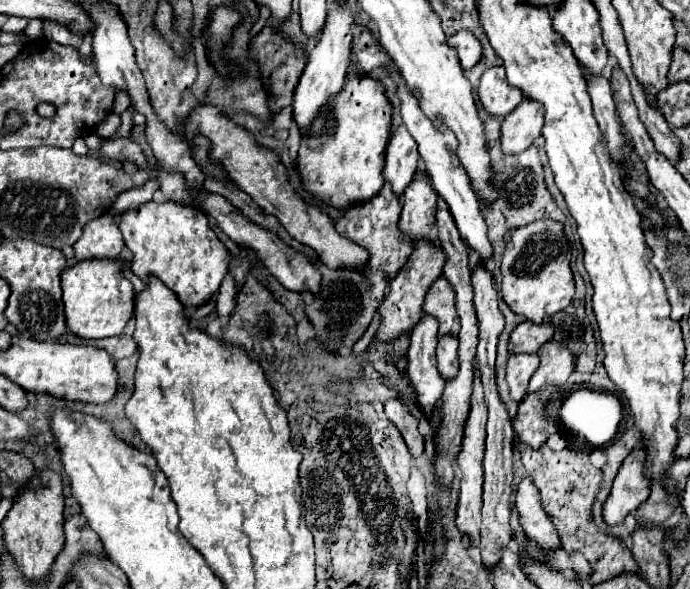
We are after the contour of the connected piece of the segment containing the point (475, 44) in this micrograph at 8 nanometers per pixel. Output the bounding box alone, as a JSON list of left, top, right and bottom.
[448,30,482,70]

